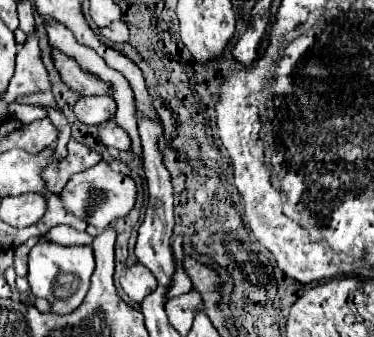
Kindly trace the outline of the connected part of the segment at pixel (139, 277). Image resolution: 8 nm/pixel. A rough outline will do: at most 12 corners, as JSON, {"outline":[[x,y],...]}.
{"outline":[[142,264],[126,268],[120,284],[126,296],[142,302],[156,290],[156,278]]}

